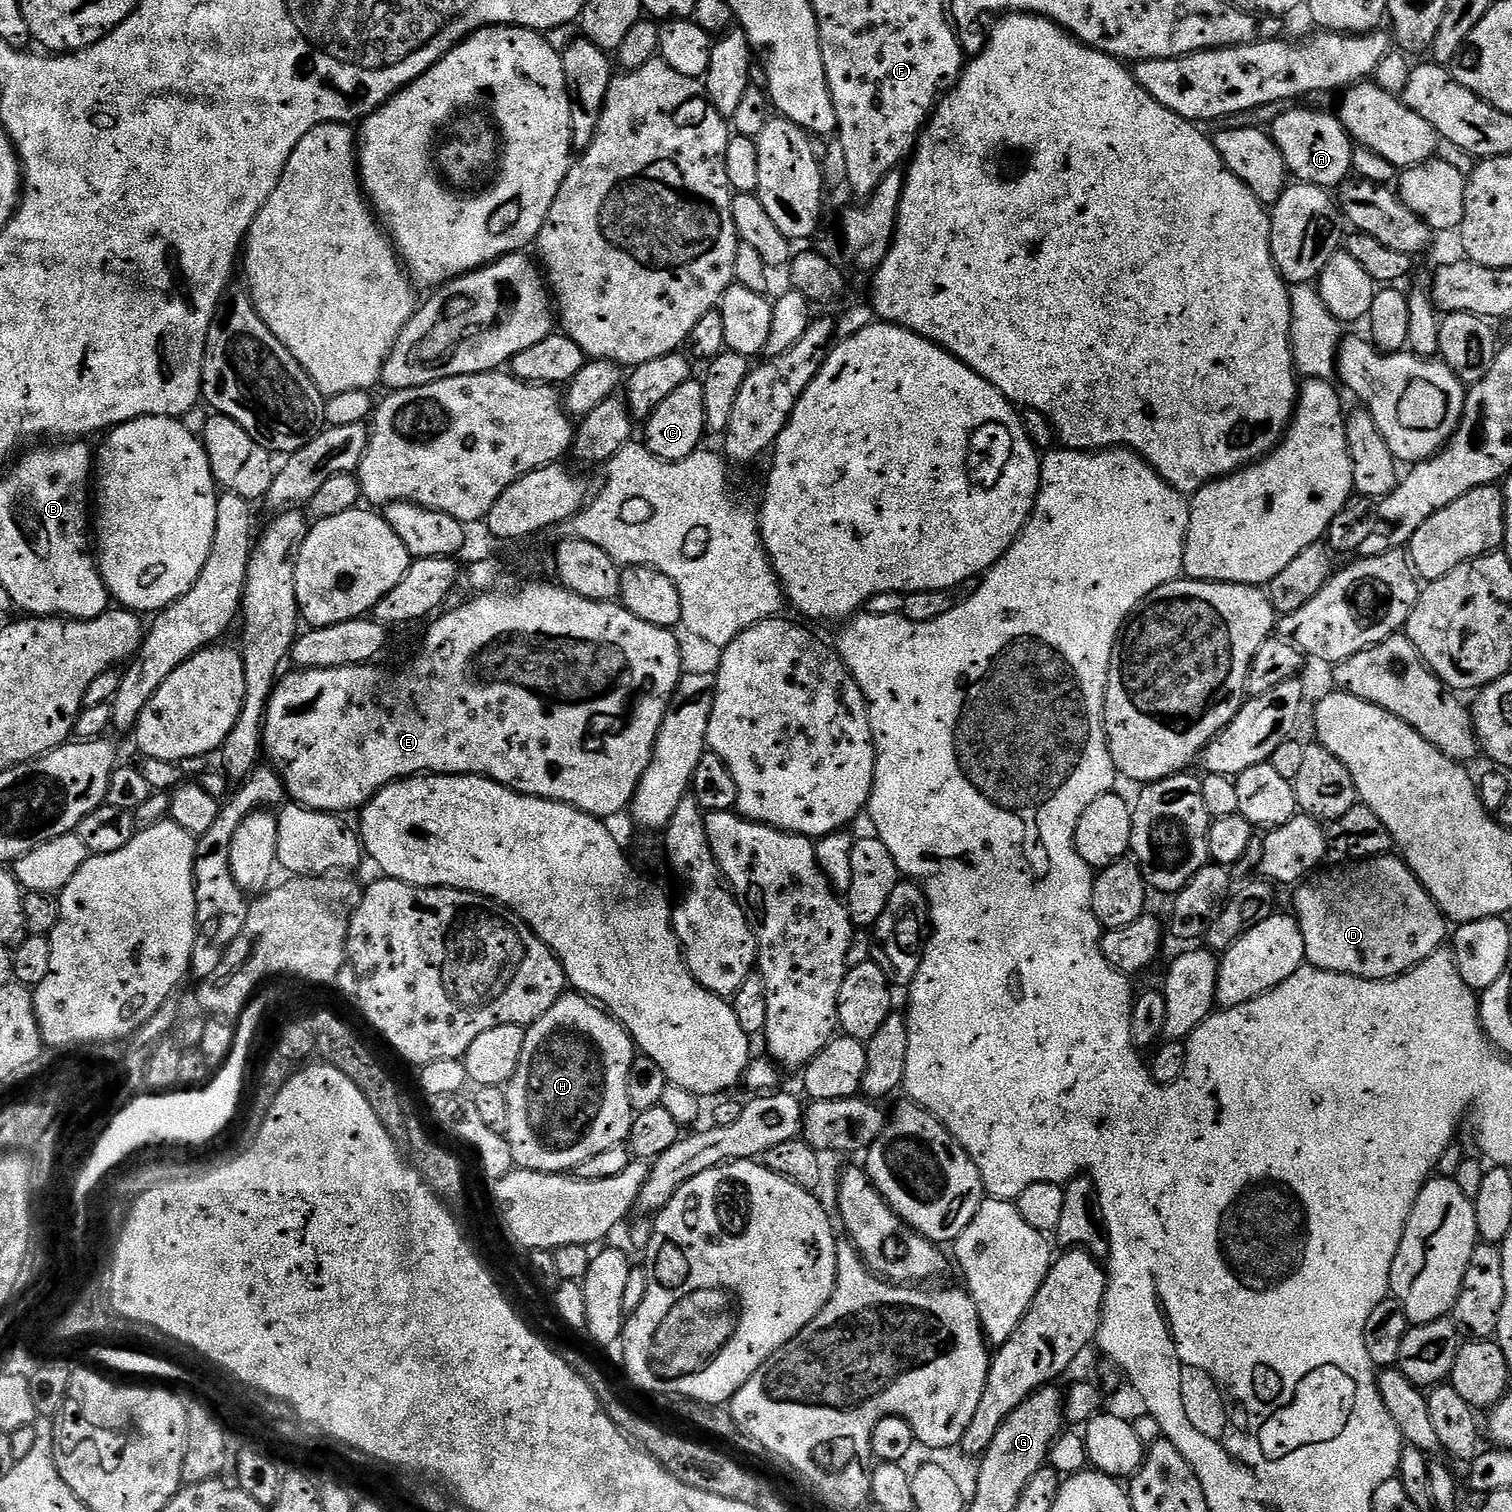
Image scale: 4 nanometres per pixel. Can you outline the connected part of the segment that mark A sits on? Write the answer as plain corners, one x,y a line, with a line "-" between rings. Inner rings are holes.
1292,106
1289,112
1284,112
1280,117
1277,118
1276,121
1273,122
1272,128
1270,127
1270,135
1272,137
1272,141
1278,146
1278,150
1282,150
1282,156
1284,161
1286,162
1286,166
1288,167
1289,173
1299,183
1301,184
1313,184
1314,186
1318,186
1319,188
1326,188
1329,190
1339,189
1340,185
1345,183
1353,175
1352,171
1352,154
1354,151
1354,141
1351,136
1349,136
1348,131
1344,129
1342,126
1342,122
1340,121
1339,115
1333,114
1332,116
1328,112
1315,112
1312,108
1296,108
1300,106

